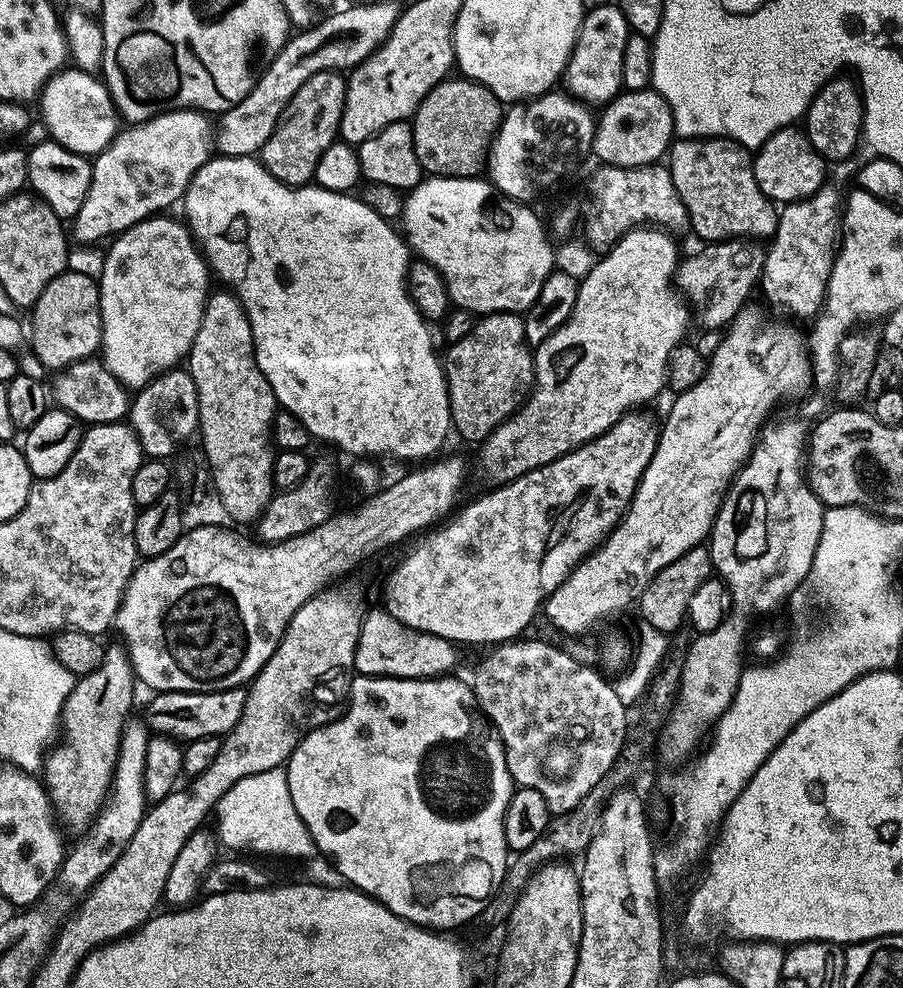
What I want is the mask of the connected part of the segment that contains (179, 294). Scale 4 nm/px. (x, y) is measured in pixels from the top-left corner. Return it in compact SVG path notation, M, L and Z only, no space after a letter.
M157 214L149 216L148 219L138 222L132 228L127 228L125 232L119 233L111 241L112 244L106 248L104 256L104 268L100 271L98 283L100 286L100 313L102 314L102 363L110 370L110 374L114 374L114 378L118 378L120 383L128 390L139 390L147 386L150 381L161 376L163 372L173 371L177 367L176 364L187 357L188 351L192 349L194 338L198 334L198 326L204 317L204 306L208 303L210 295L210 287L208 288L208 276L210 280L210 269L189 229L183 223L180 224L176 220L171 220L168 214Z

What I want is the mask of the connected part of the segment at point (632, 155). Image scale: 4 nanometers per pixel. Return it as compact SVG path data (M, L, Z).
M651 87L633 92L621 91L620 95L612 99L609 104L603 105L601 112L604 113L598 116L592 133L592 152L601 160L599 162L601 165L609 168L637 168L654 164L667 153L674 143L670 106L666 102L666 98L662 98L662 94Z

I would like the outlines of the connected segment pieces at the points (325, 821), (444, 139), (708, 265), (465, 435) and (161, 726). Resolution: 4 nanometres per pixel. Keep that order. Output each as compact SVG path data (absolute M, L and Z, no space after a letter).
M448 674L439 678L419 680L393 680L390 676L357 675L350 684L352 705L349 706L348 713L308 733L286 761L294 810L298 810L302 822L310 830L317 849L321 853L325 852L336 863L337 870L348 879L345 881L351 887L372 896L378 903L385 904L403 920L429 930L456 928L467 920L475 921L477 914L483 910L484 904L490 900L504 879L510 865L504 819L514 793L514 781L508 769L504 743L487 716L477 707L471 683L464 681L463 684L460 680L451 680L452 678Z
M445 78L433 86L430 94L422 98L416 115L411 117L414 150L418 154L421 169L428 176L453 176L467 180L479 177L488 167L488 156L492 152L492 143L496 141L496 132L504 121L505 105L488 89L476 80Z
M748 238L708 242L697 256L688 256L685 260L683 257L679 261L674 273L674 284L679 295L694 309L695 323L697 320L701 329L723 329L749 303L748 295L751 294L752 287L761 283L764 274L766 252L756 244L759 243Z
M489 312L481 315L475 321L473 328L468 334L456 343L449 343L447 345L448 353L443 353L442 363L444 365L444 379L448 381L448 401L450 402L450 410L452 411L452 428L464 440L469 440L470 443L479 445L481 442L488 439L495 428L498 427L503 420L507 420L525 400L528 399L536 378L536 365L534 363L534 352L530 347L528 340L524 337L524 321L517 313L514 312Z
M243 687L227 688L221 692L162 692L151 697L146 724L153 733L171 736L180 742L203 736L223 737L238 718L242 718L247 697Z

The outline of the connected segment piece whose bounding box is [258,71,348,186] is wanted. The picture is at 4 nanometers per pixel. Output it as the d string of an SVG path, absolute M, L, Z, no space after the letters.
M339 71L319 72L298 86L298 94L290 98L274 134L270 134L258 153L264 167L283 184L304 186L315 177L318 158L326 154L326 146L337 143L347 89L345 77Z

